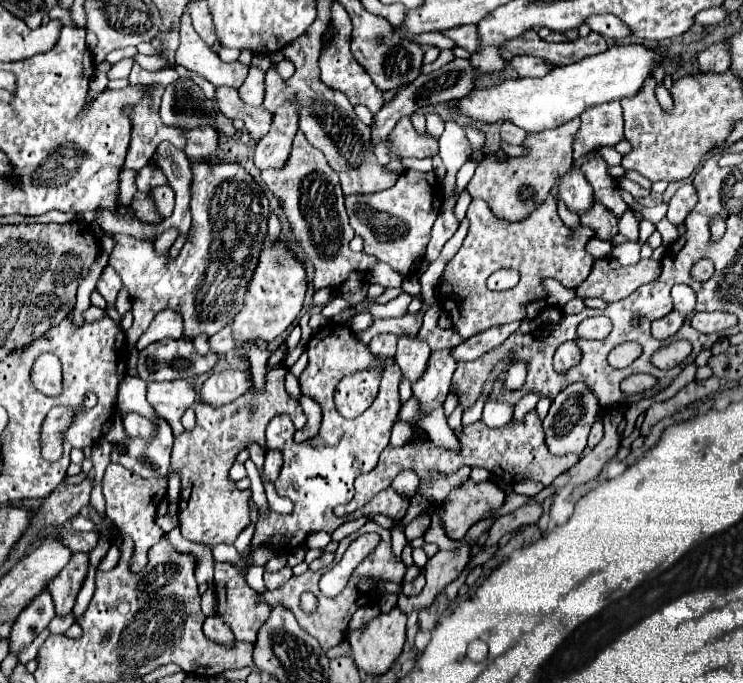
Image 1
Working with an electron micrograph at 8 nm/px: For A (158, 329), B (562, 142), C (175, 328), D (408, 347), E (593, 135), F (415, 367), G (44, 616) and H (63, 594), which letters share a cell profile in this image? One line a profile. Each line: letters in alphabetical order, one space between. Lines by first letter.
A C
B
D F
E
G
H

